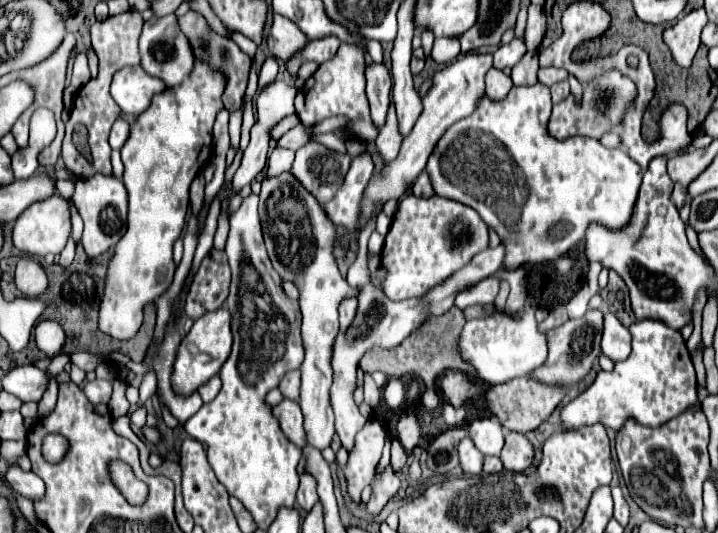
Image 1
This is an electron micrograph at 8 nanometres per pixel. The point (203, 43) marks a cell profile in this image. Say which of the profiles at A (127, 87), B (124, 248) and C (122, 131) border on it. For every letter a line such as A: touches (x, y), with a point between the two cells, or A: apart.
A: apart
B: touches (215, 72)
C: apart

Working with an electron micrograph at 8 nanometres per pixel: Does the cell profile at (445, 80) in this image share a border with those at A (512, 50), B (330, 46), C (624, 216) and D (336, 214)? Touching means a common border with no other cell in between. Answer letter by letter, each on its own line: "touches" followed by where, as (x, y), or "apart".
A: touches (493, 58)
B: apart
C: touches (447, 130)
D: touches (362, 203)

